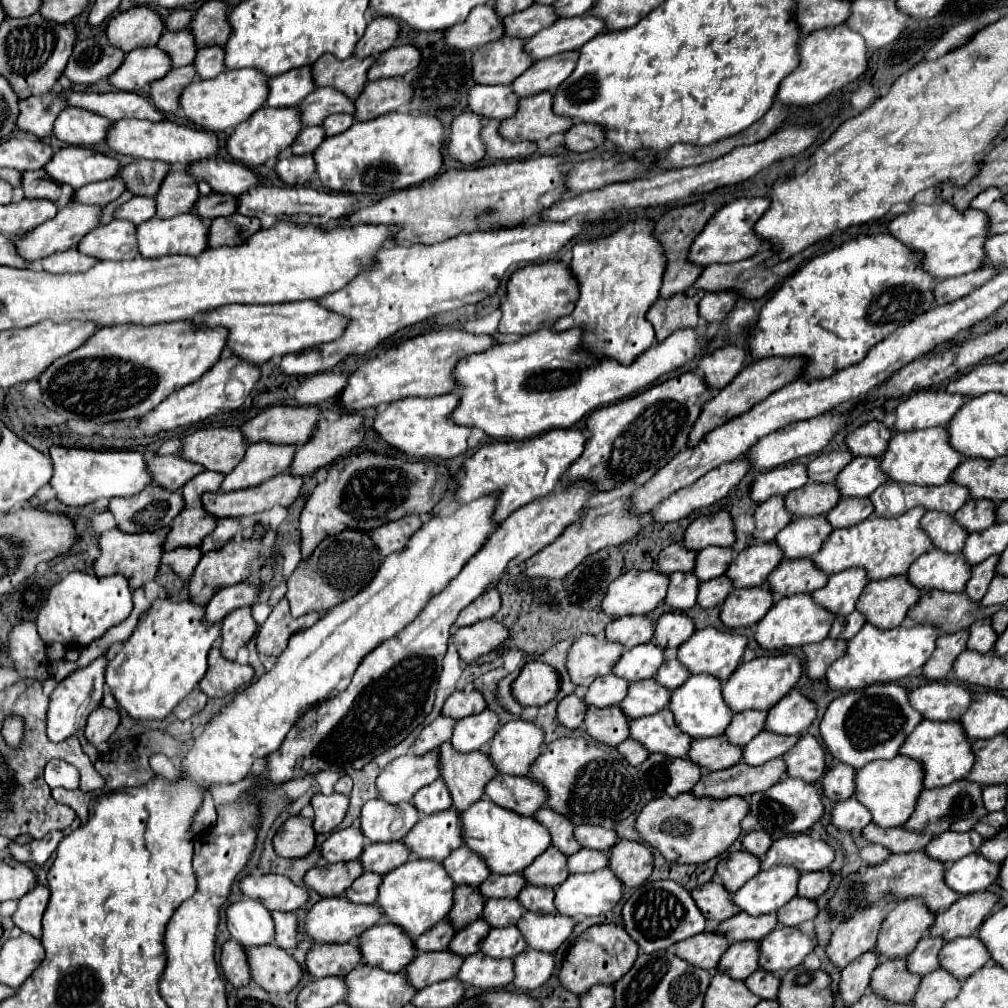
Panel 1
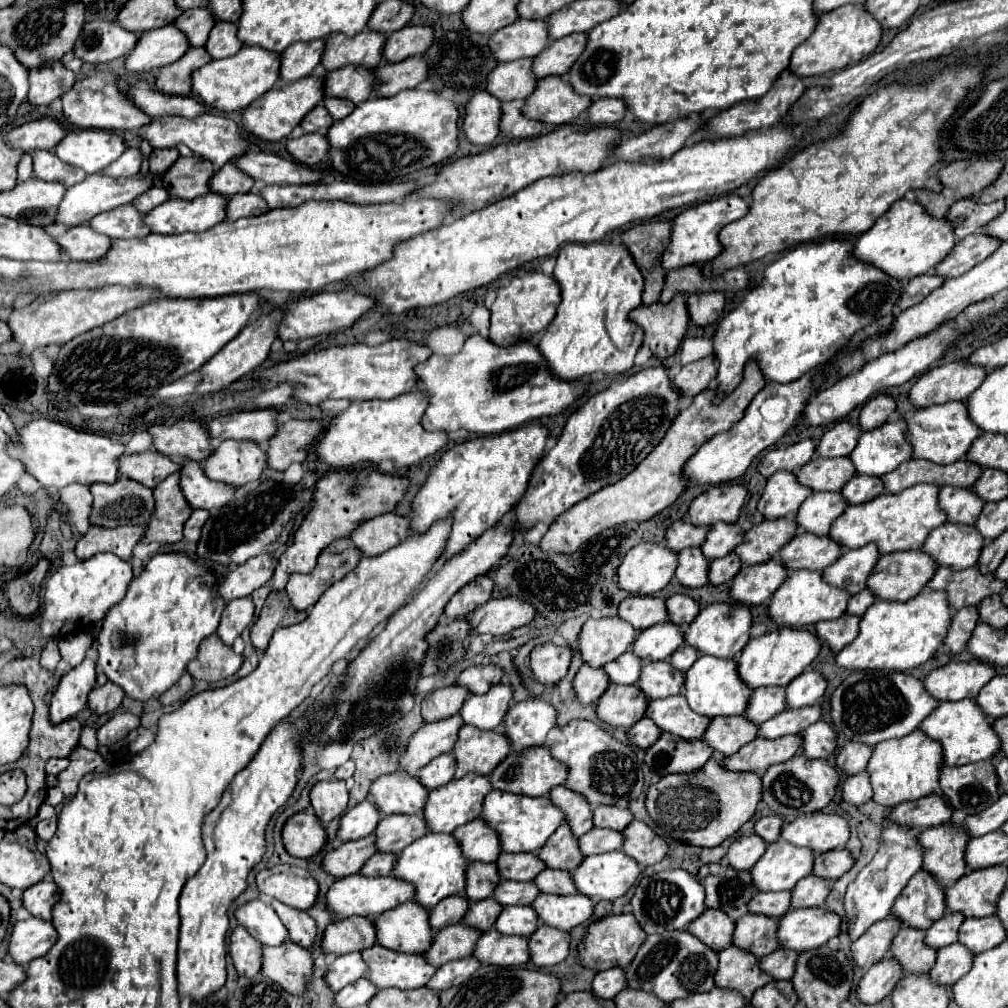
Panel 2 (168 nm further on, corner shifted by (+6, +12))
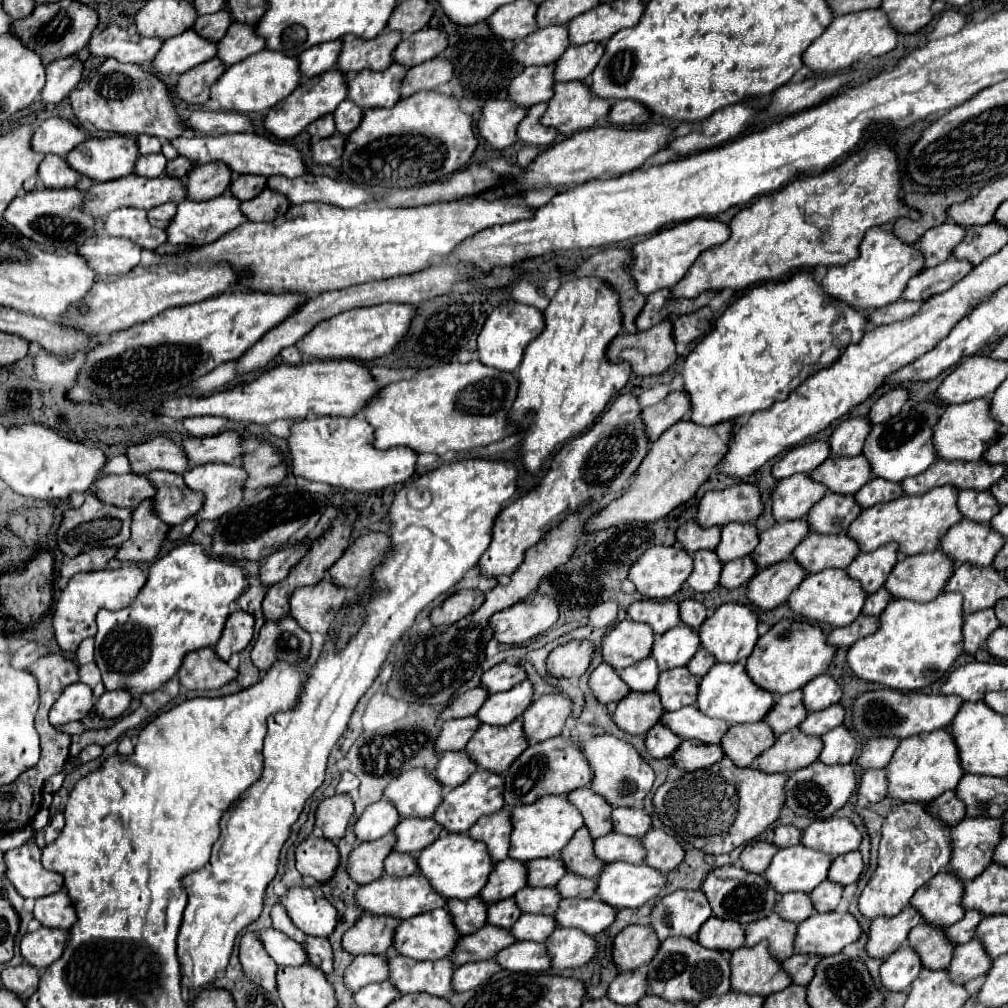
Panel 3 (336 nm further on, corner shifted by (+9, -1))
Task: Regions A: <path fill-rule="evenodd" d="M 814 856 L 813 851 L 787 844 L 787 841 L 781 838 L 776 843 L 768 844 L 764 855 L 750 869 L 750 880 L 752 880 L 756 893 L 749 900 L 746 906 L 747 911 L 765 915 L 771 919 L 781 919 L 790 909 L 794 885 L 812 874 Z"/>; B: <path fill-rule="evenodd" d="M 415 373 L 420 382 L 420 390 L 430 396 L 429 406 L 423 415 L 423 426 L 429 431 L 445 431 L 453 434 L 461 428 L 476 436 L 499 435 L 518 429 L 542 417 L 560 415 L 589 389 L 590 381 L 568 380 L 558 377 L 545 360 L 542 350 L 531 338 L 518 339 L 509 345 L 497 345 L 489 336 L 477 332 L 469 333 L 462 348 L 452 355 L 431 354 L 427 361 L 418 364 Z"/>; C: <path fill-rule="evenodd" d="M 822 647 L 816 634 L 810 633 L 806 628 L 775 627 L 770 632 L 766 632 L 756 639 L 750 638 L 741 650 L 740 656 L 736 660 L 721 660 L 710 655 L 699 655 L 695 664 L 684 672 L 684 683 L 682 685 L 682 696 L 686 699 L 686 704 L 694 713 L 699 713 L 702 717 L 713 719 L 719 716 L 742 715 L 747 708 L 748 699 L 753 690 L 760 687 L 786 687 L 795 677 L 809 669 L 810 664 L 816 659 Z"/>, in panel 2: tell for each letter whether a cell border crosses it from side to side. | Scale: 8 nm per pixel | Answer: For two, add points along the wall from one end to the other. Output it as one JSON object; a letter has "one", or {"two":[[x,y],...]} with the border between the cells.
{"A":{"two":[[791,891],[773,891],[756,892]]},"B":"one","C":{"two":[[736,660],[738,677],[752,690]]}}

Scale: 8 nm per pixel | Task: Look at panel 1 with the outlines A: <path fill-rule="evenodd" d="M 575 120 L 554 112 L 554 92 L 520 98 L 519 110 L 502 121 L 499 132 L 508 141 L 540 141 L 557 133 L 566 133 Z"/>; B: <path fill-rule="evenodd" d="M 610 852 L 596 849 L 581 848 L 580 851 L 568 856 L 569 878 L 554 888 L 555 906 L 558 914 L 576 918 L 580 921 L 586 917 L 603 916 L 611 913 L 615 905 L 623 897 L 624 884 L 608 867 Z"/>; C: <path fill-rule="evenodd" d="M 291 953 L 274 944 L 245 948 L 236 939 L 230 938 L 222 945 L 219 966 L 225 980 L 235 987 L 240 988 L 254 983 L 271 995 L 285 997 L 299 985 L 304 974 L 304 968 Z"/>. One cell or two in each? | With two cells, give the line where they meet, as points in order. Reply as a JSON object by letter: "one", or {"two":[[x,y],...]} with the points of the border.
{"A":"one","B":{"two":[[607,866],[590,872],[570,874]]},"C":{"two":[[246,948],[244,951],[253,982]]}}

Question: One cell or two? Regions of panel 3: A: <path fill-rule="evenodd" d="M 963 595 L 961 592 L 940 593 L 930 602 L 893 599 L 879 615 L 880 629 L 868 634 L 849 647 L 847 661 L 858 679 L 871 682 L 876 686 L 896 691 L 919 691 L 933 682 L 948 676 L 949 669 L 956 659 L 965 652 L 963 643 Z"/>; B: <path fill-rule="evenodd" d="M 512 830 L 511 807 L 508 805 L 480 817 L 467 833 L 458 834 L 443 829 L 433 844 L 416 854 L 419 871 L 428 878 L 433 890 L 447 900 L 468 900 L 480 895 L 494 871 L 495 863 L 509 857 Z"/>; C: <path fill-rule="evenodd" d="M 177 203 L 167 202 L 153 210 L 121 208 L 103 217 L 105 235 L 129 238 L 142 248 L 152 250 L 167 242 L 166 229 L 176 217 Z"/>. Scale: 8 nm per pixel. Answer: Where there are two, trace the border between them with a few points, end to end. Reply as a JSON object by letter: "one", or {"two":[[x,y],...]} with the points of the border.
{"A":"one","B":{"two":[[466,833],[480,839],[495,862]]},"C":{"two":[[147,211],[147,219],[154,226],[165,229]]}}

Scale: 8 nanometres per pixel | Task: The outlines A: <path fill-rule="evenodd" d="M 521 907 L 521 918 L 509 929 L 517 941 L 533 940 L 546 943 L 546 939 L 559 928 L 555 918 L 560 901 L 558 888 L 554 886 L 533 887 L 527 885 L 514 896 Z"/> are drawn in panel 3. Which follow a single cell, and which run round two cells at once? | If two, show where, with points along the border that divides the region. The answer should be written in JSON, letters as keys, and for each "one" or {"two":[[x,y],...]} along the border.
{"A":{"two":[[523,913],[539,913],[554,915]]}}

